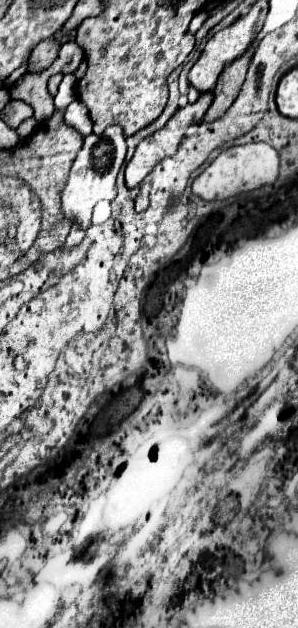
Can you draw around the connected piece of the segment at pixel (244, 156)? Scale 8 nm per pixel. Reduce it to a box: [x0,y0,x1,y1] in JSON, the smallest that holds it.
[193,142,279,200]

